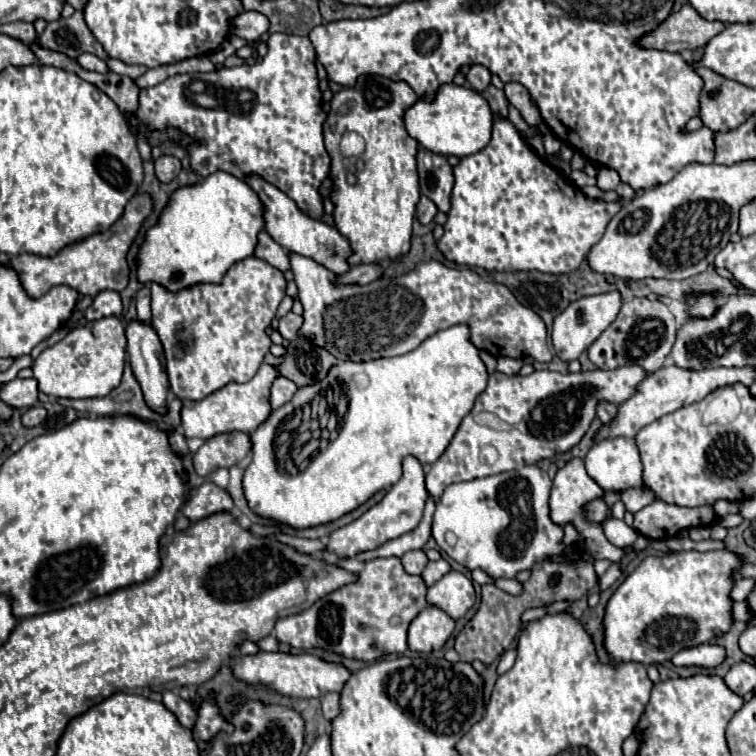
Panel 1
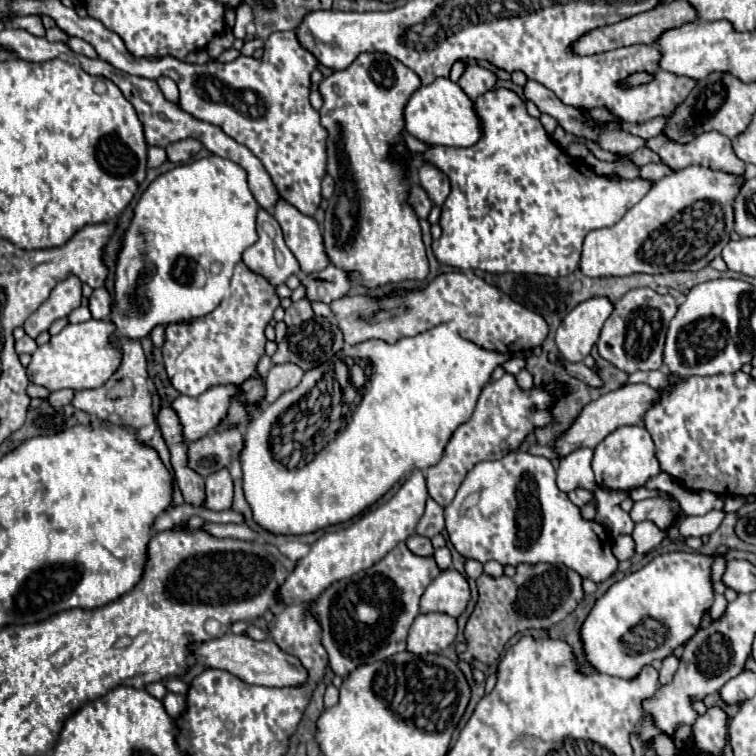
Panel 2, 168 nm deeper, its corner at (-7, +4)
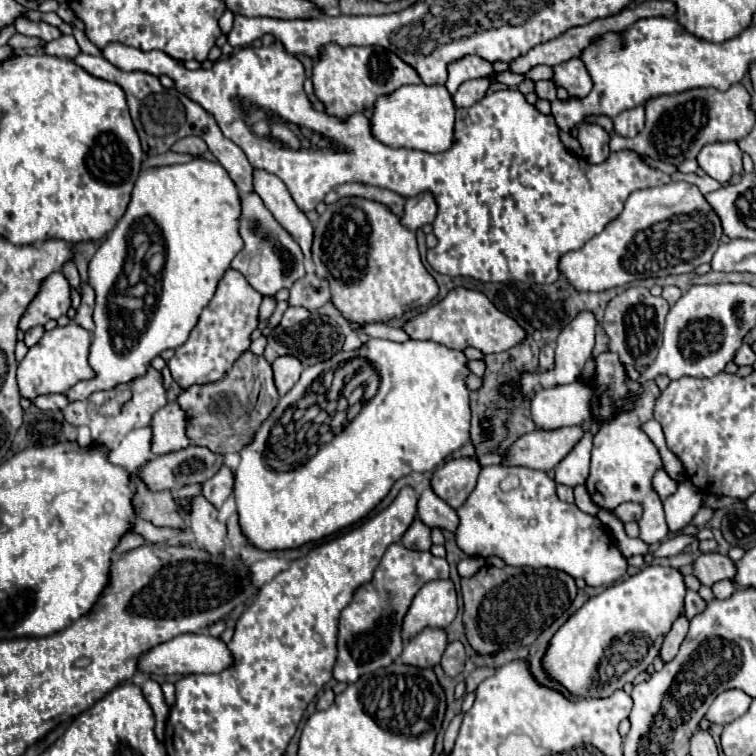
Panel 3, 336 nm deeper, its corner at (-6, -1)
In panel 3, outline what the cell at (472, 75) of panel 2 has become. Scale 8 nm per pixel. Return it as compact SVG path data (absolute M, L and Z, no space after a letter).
M477 78L477 80L467 80L459 86L459 90L453 94L453 102L457 108L469 108L475 102L479 102L489 88L487 78Z

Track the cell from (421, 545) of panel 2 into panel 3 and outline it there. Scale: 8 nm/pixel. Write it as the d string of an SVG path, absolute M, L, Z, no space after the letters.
M419 518L413 520L413 524L409 526L409 530L405 532L401 544L405 548L411 548L411 550L429 550L431 548L431 536L429 536L429 526L425 526Z

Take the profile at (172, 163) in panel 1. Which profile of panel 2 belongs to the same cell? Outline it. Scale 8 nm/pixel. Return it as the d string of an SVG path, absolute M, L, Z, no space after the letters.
M184 139L184 141L176 141L172 145L166 147L168 153L168 161L182 165L188 163L192 157L196 157L196 153L202 149L202 145L196 139Z

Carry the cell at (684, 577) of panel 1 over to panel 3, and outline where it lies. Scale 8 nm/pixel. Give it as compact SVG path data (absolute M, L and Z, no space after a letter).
M647 566L629 580L589 598L553 634L541 666L551 680L579 698L607 698L643 672L657 652L685 598L683 576L675 568Z

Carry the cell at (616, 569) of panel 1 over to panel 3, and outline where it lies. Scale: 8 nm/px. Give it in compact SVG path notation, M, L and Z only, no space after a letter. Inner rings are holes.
M605 350L599 356L593 356L593 362L595 362L595 370L593 370L593 376L587 378L587 384L591 386L591 392L593 392L591 414L599 422L599 432L595 434L595 440L593 440L591 472L585 482L585 488L591 500L605 510L613 510L621 502L641 504L643 514L637 522L641 530L641 540L647 544L659 544L669 534L665 524L663 504L657 492L653 490L653 474L663 464L661 464L661 454L657 446L649 440L649 436L641 430L641 426L653 418L653 406L661 390L655 380L647 380L643 384L631 380L619 356L611 350ZM629 392L641 392L641 396L635 400L631 410L623 410L621 406L613 404L613 400L623 400L625 394Z

